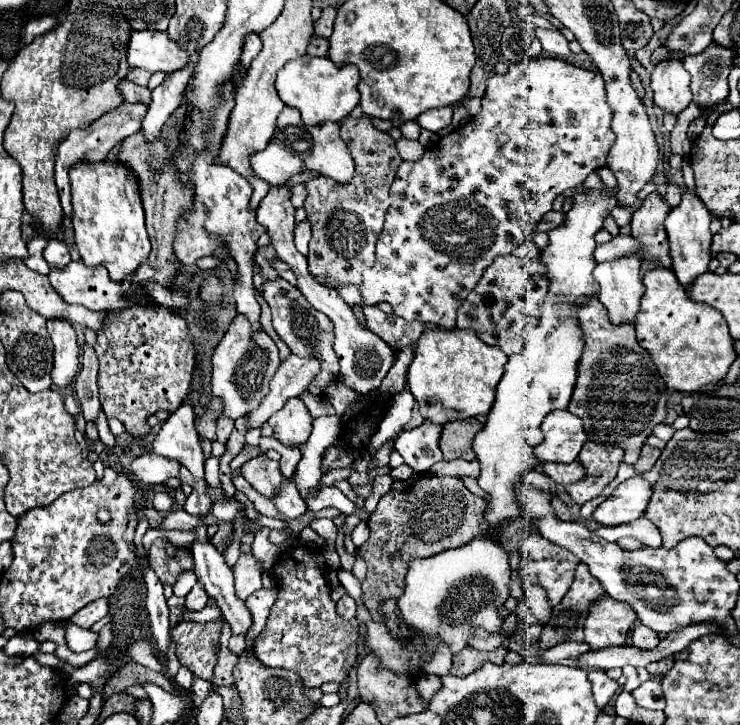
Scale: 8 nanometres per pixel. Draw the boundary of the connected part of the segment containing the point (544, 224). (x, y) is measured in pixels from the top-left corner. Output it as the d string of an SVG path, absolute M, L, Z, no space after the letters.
M550 211L548 215L544 215L544 219L536 225L536 231L550 231L554 227L560 227L562 225L562 213L560 211Z

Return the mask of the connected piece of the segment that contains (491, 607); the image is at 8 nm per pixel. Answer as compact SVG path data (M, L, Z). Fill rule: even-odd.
M486 535L482 539L470 541L468 545L460 547L460 549L450 549L444 551L440 555L434 557L426 557L426 559L416 559L410 563L408 575L406 575L406 591L404 595L398 599L398 607L400 613L404 617L404 623L408 627L414 627L420 635L412 635L410 643L402 643L398 639L394 639L386 627L386 623L376 623L370 621L366 625L366 645L372 653L376 653L376 657L380 659L380 663L392 671L398 673L406 673L410 675L412 669L420 669L422 659L432 655L432 649L438 645L436 637L442 637L442 641L450 647L452 653L458 653L460 649L468 647L468 639L472 637L472 629L474 625L488 629L488 633L496 633L502 627L502 619L496 611L496 607L502 607L504 601L510 597L508 593L508 585L510 585L510 565L508 565L508 555L498 547L498 543L494 541L492 535Z

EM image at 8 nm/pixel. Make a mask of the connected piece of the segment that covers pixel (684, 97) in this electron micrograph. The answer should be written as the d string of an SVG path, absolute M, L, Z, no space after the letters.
M664 61L652 71L652 91L654 105L662 111L678 115L692 101L688 71L682 67L682 61Z

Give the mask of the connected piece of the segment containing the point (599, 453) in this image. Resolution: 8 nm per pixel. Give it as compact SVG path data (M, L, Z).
M586 441L578 455L578 459L586 469L586 479L566 485L566 491L572 497L572 501L578 505L584 505L586 501L598 497L602 489L616 477L622 457L624 457L624 451L616 445Z

